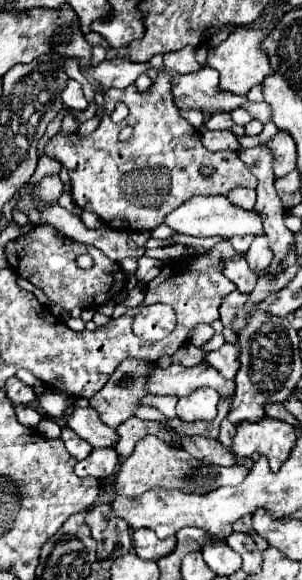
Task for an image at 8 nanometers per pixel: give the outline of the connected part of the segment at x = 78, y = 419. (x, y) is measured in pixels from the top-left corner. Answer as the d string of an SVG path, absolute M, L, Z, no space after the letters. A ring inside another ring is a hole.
M76 407L70 417L64 417L64 421L80 439L88 441L92 447L116 447L120 439L116 429L106 427L92 407Z

